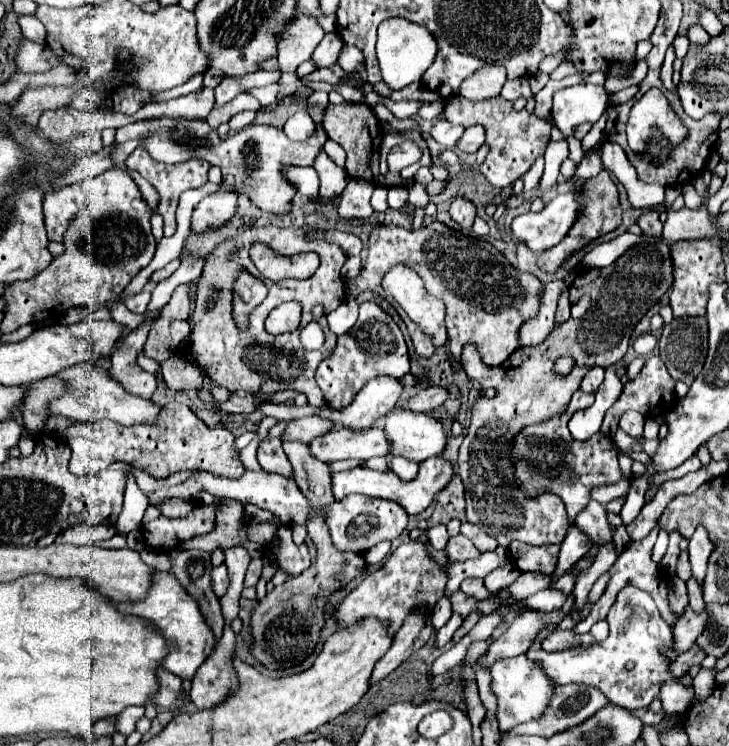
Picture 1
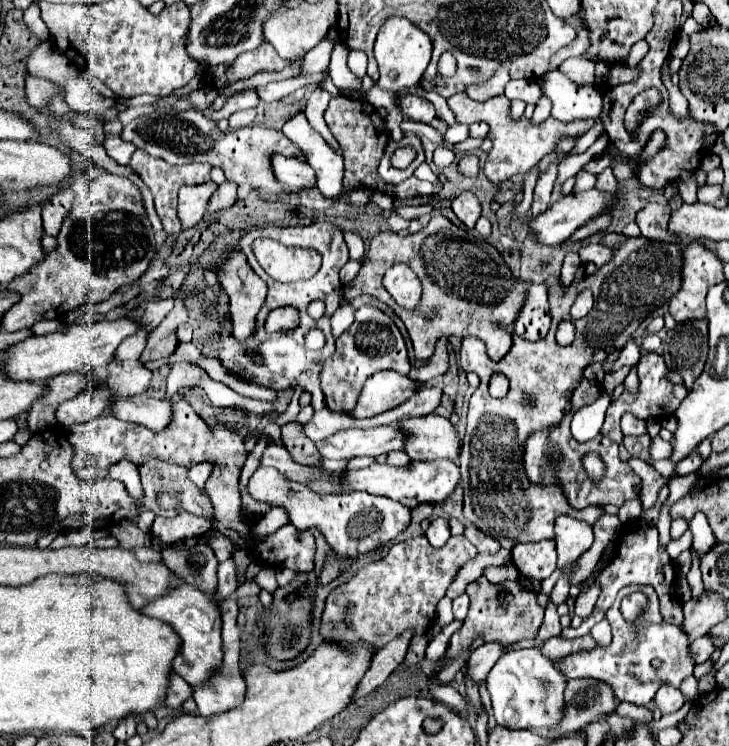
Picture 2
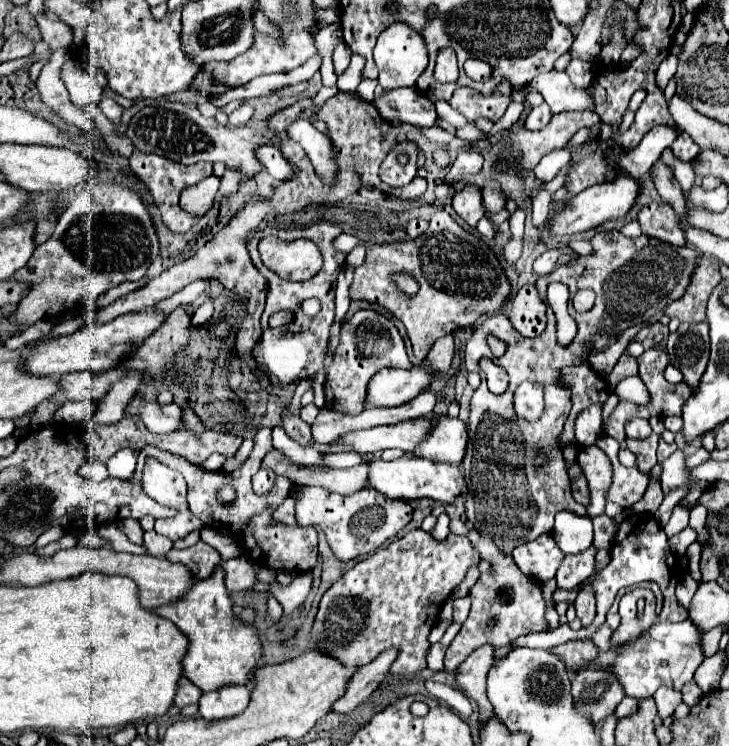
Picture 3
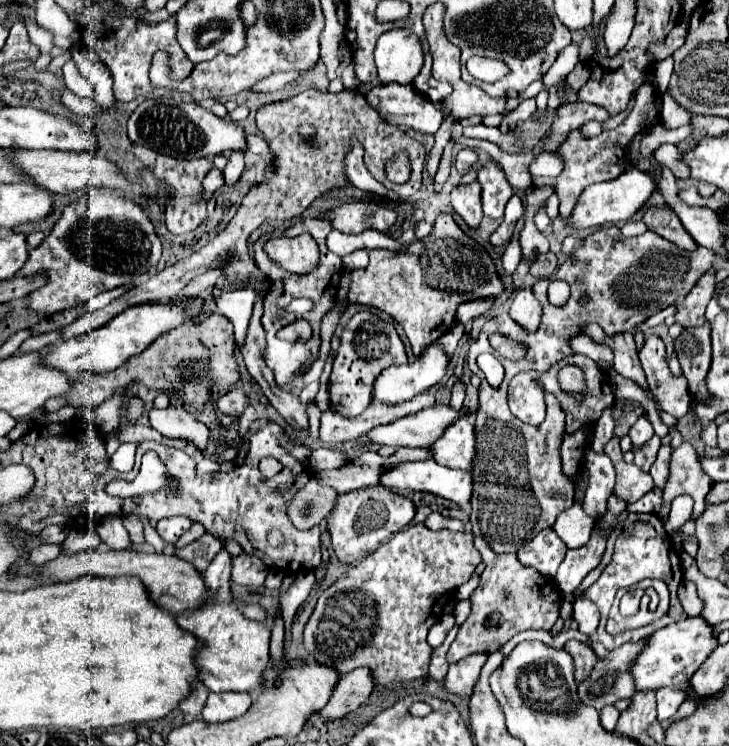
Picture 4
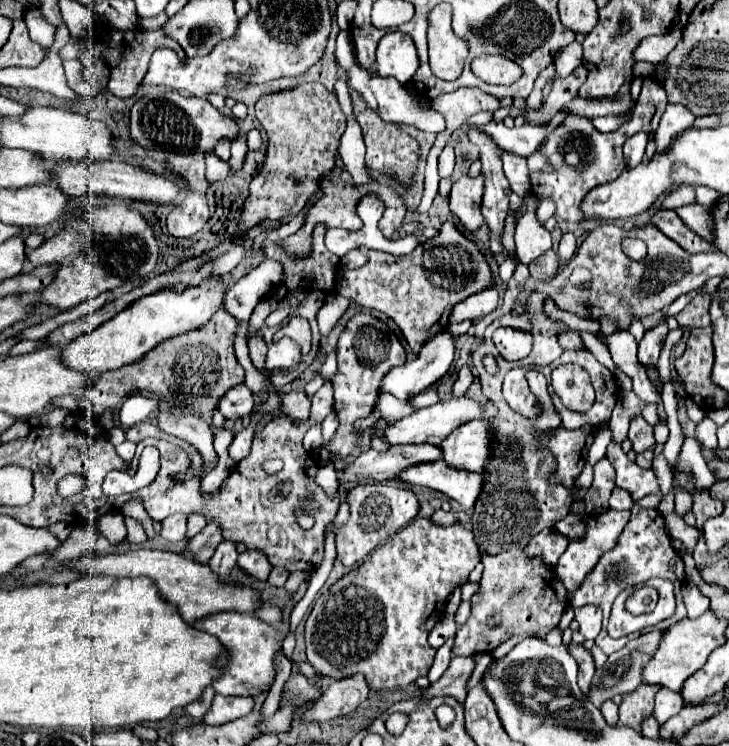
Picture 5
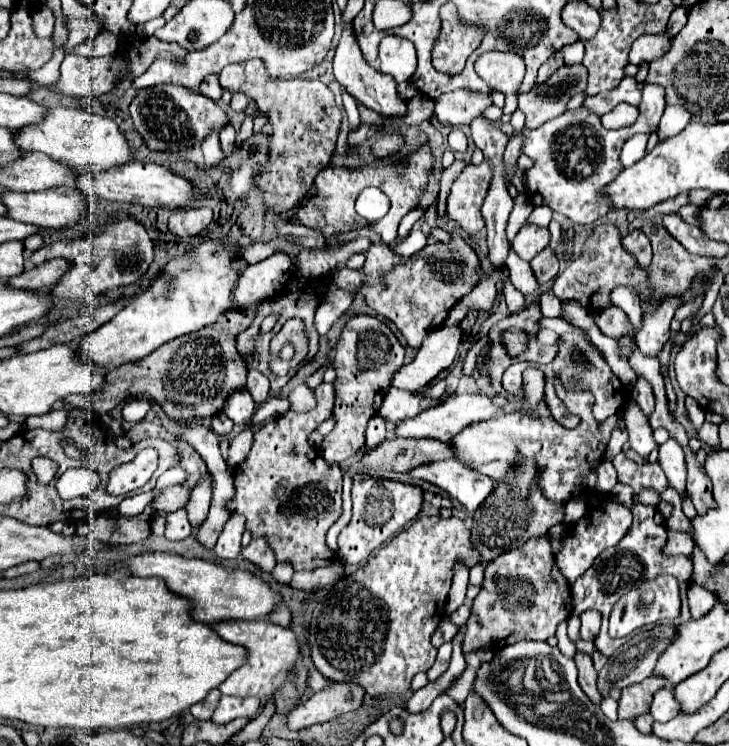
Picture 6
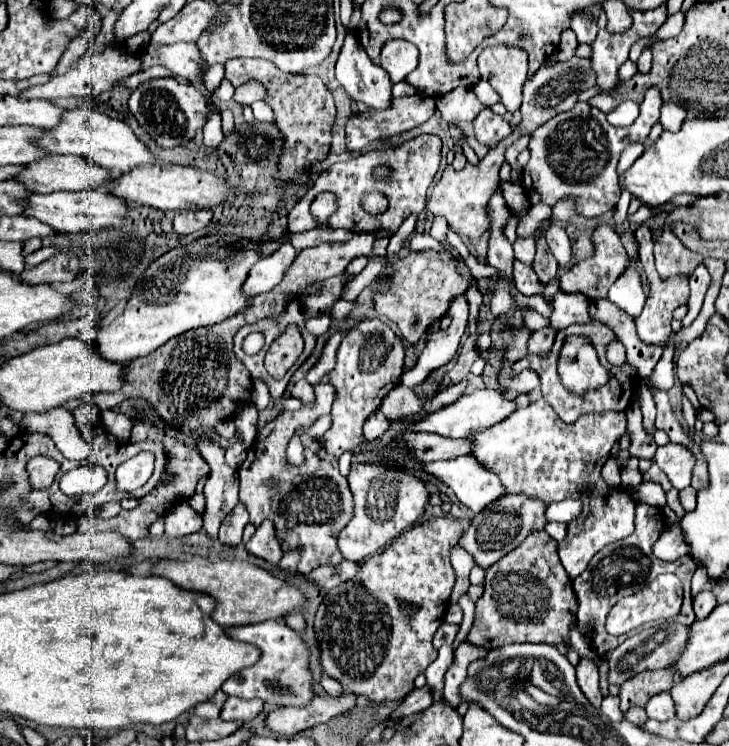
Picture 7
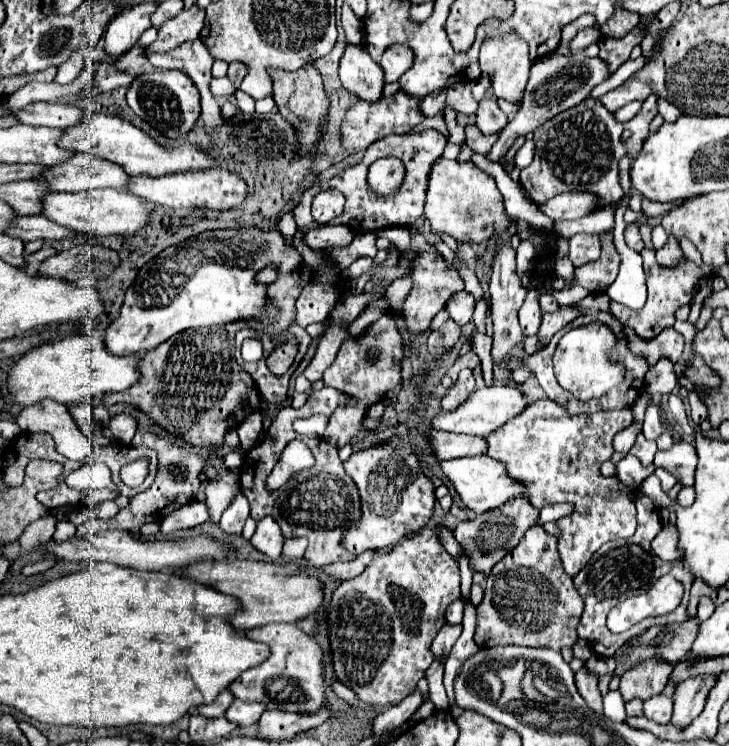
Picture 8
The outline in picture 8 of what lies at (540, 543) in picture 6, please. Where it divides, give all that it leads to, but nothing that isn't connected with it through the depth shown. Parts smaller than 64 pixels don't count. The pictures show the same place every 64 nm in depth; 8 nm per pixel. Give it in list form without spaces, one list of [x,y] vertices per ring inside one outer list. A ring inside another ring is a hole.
[[[532,526],[526,530],[520,544],[492,568],[486,580],[484,600],[478,606],[474,640],[480,648],[516,644],[560,652],[576,644],[582,612],[584,600],[562,568],[556,538],[546,534],[542,526]]]

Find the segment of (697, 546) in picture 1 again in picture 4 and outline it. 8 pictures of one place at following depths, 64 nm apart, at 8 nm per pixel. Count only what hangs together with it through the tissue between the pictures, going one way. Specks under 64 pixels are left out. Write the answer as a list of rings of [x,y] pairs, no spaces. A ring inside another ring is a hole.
[[[682,442],[670,460],[670,476],[663,488],[663,502],[671,503],[680,494],[694,498],[692,518],[698,518],[704,510],[704,498],[712,486],[712,478],[702,470],[700,456],[690,442]]]

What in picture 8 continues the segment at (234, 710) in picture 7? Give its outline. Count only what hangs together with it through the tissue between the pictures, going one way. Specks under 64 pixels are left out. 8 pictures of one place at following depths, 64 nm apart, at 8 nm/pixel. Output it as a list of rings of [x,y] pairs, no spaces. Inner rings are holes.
[[[234,700],[224,716],[228,720],[236,722],[238,726],[252,726],[260,720],[264,710],[266,708],[262,704],[248,704],[248,702],[242,702],[242,700]]]

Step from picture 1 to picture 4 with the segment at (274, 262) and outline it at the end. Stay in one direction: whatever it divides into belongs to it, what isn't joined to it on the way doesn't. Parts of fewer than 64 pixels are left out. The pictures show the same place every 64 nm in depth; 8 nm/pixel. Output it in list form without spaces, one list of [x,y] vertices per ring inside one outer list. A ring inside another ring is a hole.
[[[310,234],[294,238],[272,238],[266,244],[266,254],[288,272],[310,272],[319,262],[319,249]]]

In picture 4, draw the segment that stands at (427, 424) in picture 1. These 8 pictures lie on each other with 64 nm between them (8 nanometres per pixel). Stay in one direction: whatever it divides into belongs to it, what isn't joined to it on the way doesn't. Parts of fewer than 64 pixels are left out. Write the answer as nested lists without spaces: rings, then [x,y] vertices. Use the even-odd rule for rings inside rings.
[[[458,420],[458,424],[452,424],[436,444],[432,444],[434,460],[448,466],[448,468],[460,468],[470,470],[472,462],[476,458],[476,428],[468,420]]]

